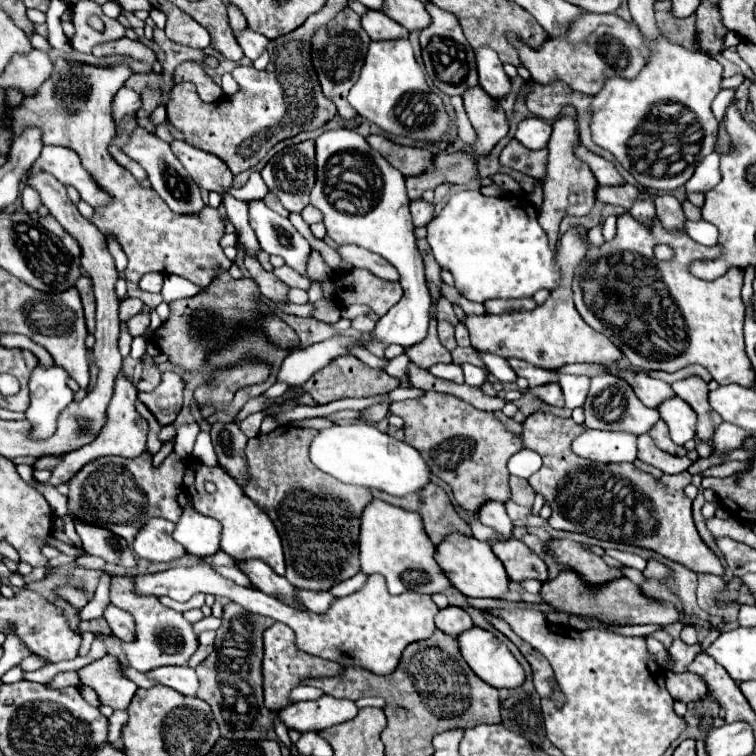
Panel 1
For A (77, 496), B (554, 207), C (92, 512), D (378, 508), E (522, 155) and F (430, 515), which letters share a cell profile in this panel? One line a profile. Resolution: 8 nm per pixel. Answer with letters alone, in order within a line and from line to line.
A C
B
D
E
F

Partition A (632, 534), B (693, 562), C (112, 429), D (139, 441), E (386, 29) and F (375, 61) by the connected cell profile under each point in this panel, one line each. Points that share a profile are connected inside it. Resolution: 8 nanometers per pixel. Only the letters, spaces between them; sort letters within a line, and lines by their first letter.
A B
C D
E
F

